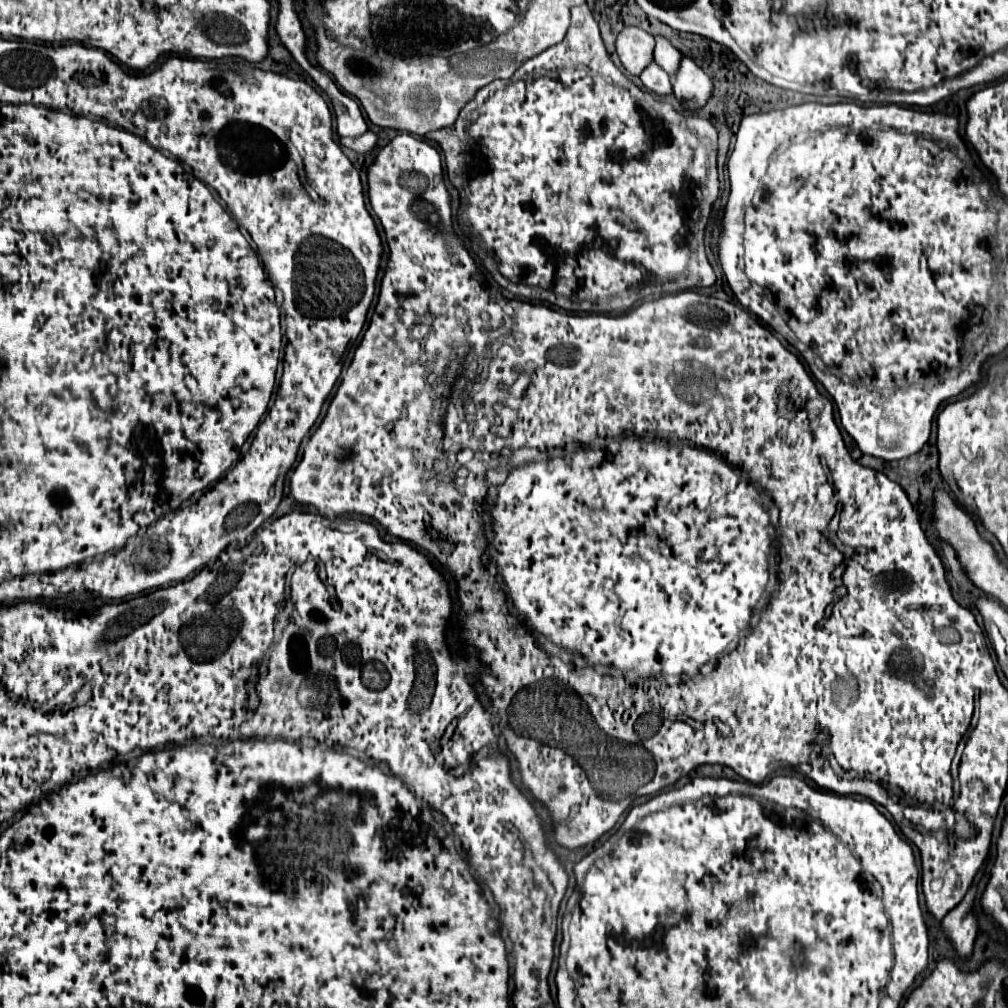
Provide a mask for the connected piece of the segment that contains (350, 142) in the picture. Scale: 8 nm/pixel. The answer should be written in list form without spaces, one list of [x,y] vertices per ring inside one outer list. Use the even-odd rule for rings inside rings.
[[[365,132],[357,138],[339,138],[339,144],[345,148],[351,148],[355,152],[369,152],[377,142],[377,136],[373,132]]]

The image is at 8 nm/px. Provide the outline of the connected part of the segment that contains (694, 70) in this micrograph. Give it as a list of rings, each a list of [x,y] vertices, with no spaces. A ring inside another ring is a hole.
[[[687,56],[681,58],[677,74],[673,76],[671,84],[673,84],[675,96],[681,100],[681,104],[687,110],[701,108],[709,100],[713,90],[709,76],[693,62],[693,58],[687,58]]]

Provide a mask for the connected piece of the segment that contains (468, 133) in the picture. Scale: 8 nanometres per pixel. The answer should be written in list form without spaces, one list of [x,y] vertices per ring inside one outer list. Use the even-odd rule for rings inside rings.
[[[581,4],[581,6],[573,6],[571,8],[571,26],[563,38],[563,42],[547,48],[545,52],[529,58],[523,62],[523,66],[519,66],[515,70],[515,74],[509,78],[509,80],[497,80],[493,84],[487,86],[489,88],[489,96],[481,98],[477,94],[475,100],[469,100],[463,110],[459,112],[459,118],[455,120],[453,126],[449,128],[443,128],[439,132],[431,132],[427,134],[425,138],[439,144],[439,148],[443,150],[443,156],[445,156],[445,164],[447,164],[447,176],[449,176],[449,182],[453,182],[455,188],[459,188],[459,196],[461,196],[461,204],[465,204],[463,208],[463,224],[467,224],[467,232],[469,232],[469,240],[471,244],[475,246],[475,254],[477,258],[481,258],[481,268],[501,286],[501,288],[507,288],[515,298],[521,298],[521,300],[529,300],[529,302],[547,302],[551,306],[557,306],[557,308],[563,308],[567,312],[589,312],[589,314],[623,314],[627,312],[631,306],[635,306],[639,300],[647,300],[647,298],[657,298],[657,296],[663,296],[663,294],[675,294],[675,292],[681,292],[681,290],[687,290],[687,288],[703,288],[703,286],[713,286],[715,284],[715,272],[707,260],[707,254],[705,254],[705,226],[709,222],[709,216],[711,216],[711,208],[713,208],[713,202],[717,200],[719,196],[719,174],[717,174],[717,128],[713,126],[711,120],[700,117],[696,113],[677,112],[671,106],[665,102],[658,100],[656,96],[645,95],[609,58],[605,46],[603,46],[603,40],[599,36],[599,26],[593,18],[592,11],[589,10],[587,4]],[[645,98],[648,100],[649,108],[645,110],[643,108],[643,102]],[[665,120],[679,120],[679,124],[667,124]]]

